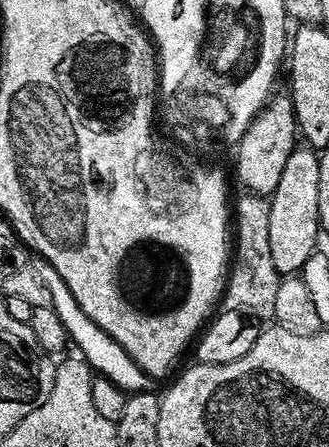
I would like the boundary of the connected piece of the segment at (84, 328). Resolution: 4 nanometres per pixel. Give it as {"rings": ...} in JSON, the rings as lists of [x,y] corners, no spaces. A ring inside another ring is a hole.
{"rings":[[[38,257],[32,258],[29,266],[37,281],[41,281],[45,289],[49,289],[50,307],[55,310],[57,317],[61,317],[61,325],[65,325],[68,340],[79,350],[76,352],[87,360],[92,372],[95,375],[104,375],[109,381],[113,381],[113,385],[128,393],[152,390],[151,375],[145,373],[145,369],[141,369],[141,365],[137,365],[137,361],[133,361],[133,357],[129,357],[129,353],[125,353],[125,349],[121,349],[121,345],[117,345],[117,341],[113,341],[113,337],[109,337],[109,333],[105,333],[101,325],[90,319],[85,309],[81,309],[81,305],[77,305],[77,297],[73,297],[73,293],[69,293],[69,285],[61,281],[61,273],[57,273],[57,269],[49,265],[49,261]]]}

